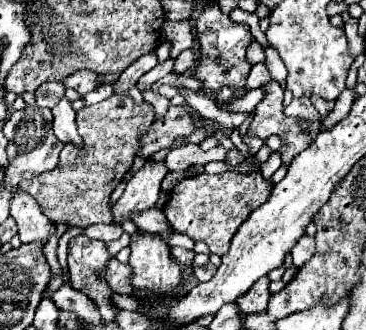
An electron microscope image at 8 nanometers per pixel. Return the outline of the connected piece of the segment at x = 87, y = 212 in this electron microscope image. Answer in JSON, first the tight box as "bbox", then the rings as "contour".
{"bbox":[19,95,153,227],"contour":[[[111,95],[97,105],[81,109],[77,113],[77,129],[83,147],[67,143],[61,151],[61,161],[53,171],[33,177],[19,187],[33,195],[43,213],[54,223],[69,223],[77,227],[113,223],[113,215],[107,207],[109,197],[123,175],[131,169],[135,153],[139,151],[139,137],[153,119],[153,105],[135,103],[129,95]]]}

